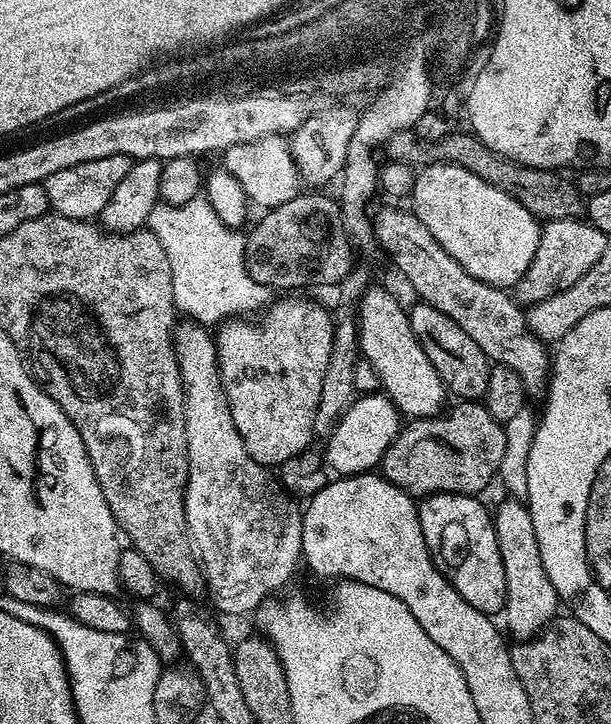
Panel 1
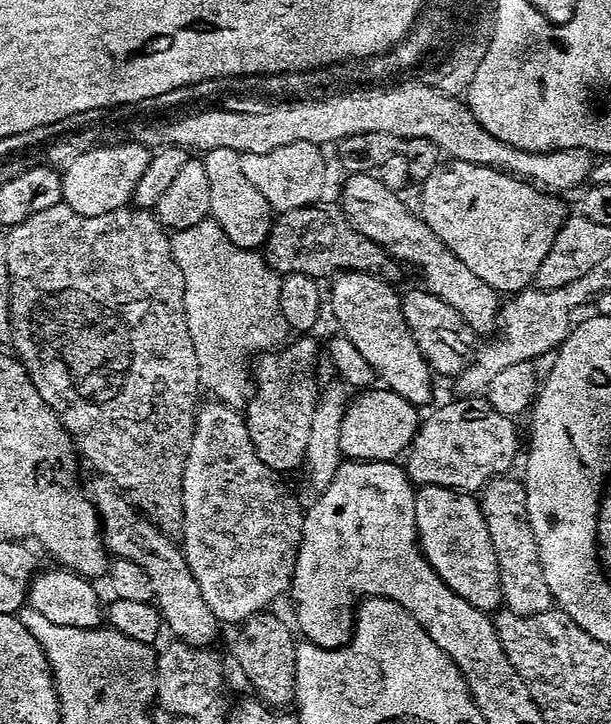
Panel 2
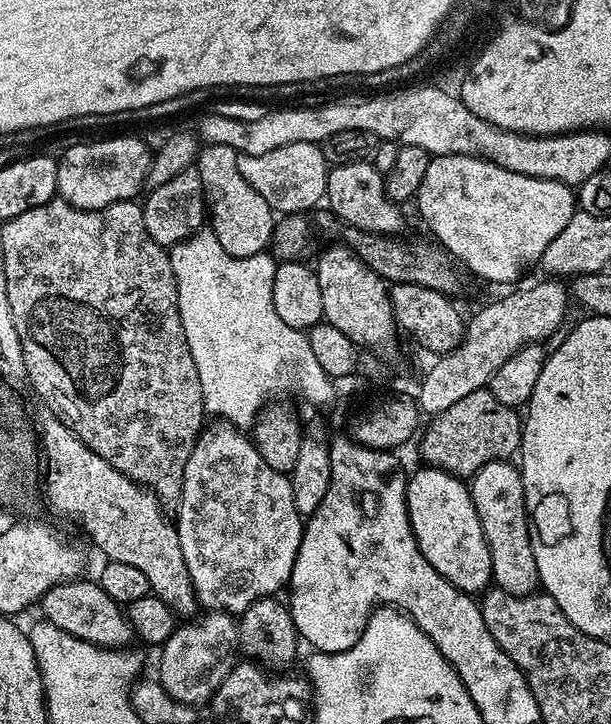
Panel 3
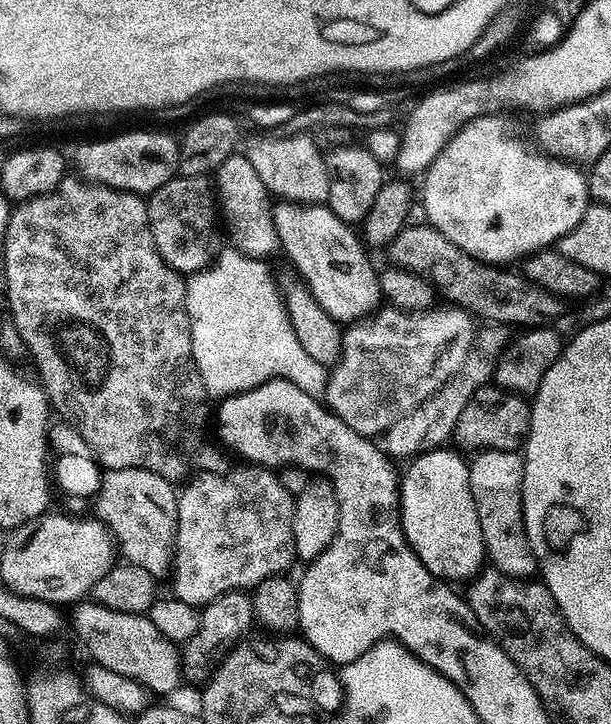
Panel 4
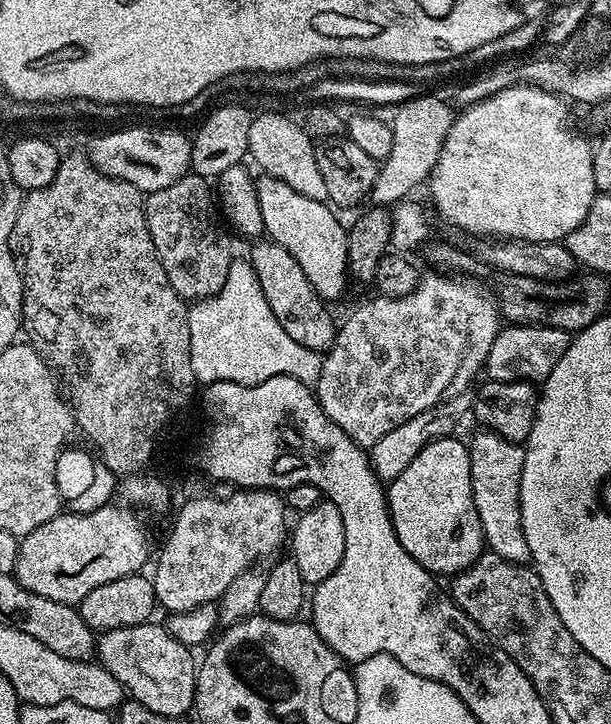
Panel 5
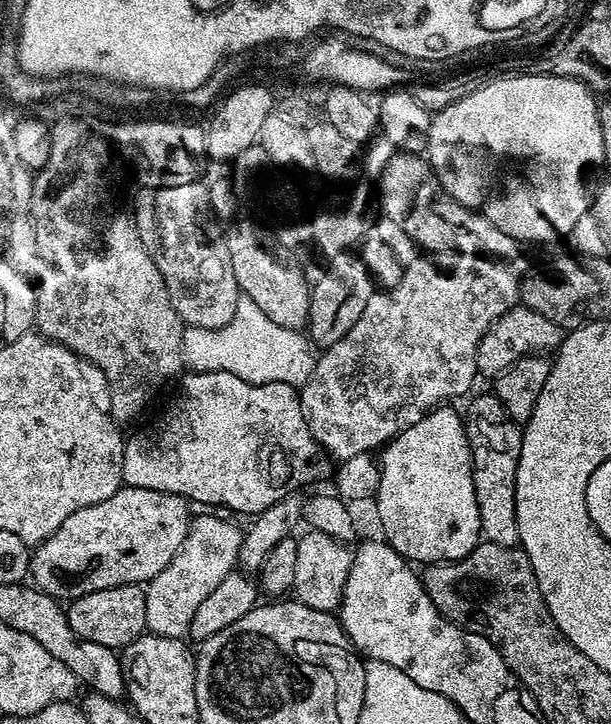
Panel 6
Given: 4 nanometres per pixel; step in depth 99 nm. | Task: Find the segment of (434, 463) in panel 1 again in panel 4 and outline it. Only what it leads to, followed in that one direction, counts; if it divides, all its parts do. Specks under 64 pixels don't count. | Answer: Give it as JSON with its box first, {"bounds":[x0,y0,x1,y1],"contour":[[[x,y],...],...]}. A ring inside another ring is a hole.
{"bounds":[454,386,532,450],"contour":[[[485,386],[472,395],[472,401],[458,414],[454,444],[457,449],[472,448],[471,450],[510,450],[523,449],[524,441],[528,438],[532,410],[525,397],[505,388]]]}

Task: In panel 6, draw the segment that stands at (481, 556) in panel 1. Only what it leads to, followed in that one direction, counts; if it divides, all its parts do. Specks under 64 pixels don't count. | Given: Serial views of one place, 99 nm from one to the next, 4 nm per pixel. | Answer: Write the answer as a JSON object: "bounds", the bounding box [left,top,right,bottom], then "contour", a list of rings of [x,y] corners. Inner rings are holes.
{"bounds":[374,406,481,565],"contour":[[[452,406],[434,408],[414,426],[399,432],[384,445],[378,456],[380,481],[374,497],[376,516],[380,519],[383,539],[399,556],[409,562],[421,560],[421,565],[439,564],[445,560],[466,558],[481,543],[480,515],[474,494],[472,451],[468,445],[465,421]]]}

